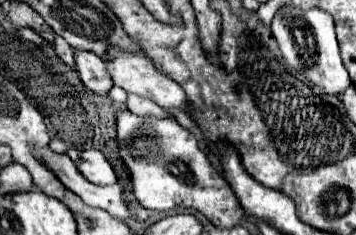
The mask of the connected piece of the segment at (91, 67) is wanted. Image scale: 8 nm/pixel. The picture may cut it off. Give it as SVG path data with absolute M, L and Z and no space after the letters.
M86 50L74 52L74 60L76 60L74 70L78 72L84 86L96 94L106 96L108 90L112 88L112 78L106 70L106 62L94 52L86 52Z

